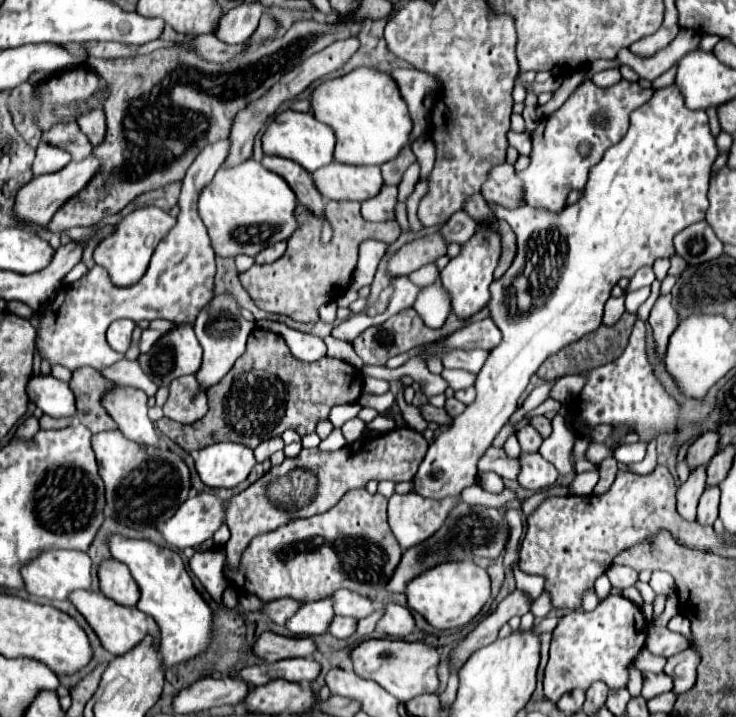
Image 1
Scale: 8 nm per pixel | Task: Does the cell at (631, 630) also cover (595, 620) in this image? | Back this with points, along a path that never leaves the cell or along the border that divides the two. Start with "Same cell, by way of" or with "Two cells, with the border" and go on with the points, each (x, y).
Same cell, by way of (595, 630)

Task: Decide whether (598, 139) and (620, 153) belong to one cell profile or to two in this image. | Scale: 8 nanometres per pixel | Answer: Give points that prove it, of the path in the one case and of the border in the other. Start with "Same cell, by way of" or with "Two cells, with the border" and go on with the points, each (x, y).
Two cells, with the border (582, 190), (586, 186), (590, 169), (602, 160), (604, 153), (610, 147), (613, 147), (624, 138), (630, 126), (631, 114), (644, 104)

